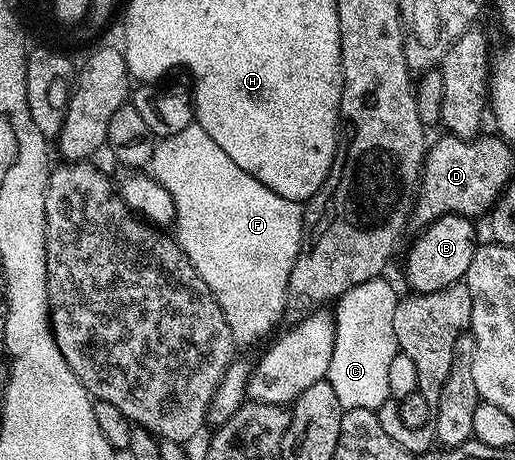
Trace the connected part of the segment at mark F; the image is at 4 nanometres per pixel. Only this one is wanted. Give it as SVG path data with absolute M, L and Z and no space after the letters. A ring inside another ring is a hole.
M196 122L187 125L187 129L182 129L180 133L164 136L154 146L151 174L159 185L163 185L163 189L167 189L167 193L171 193L175 205L177 244L181 246L183 253L191 261L191 265L195 265L195 273L199 273L199 277L203 277L203 281L207 285L207 289L211 289L215 301L219 301L219 309L223 309L223 317L227 317L227 325L231 325L234 344L257 343L264 335L272 336L278 330L277 322L287 315L289 278L291 269L301 252L301 237L305 233L305 212L302 204L291 201L287 197L279 197L279 193L267 189L267 185L260 183L255 177L251 177L251 173L239 169L239 165L235 165L235 161L231 161L231 157L227 157L227 153L223 153L223 149L219 149L219 145L215 145L215 141L211 141L211 137L207 137L205 130Z

